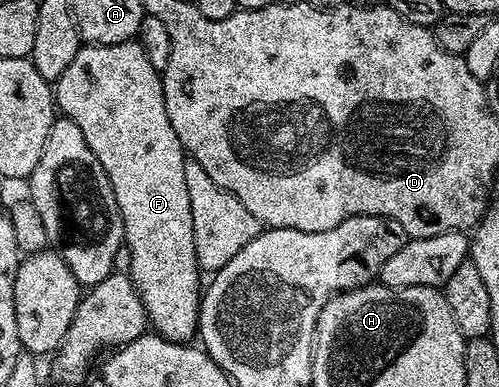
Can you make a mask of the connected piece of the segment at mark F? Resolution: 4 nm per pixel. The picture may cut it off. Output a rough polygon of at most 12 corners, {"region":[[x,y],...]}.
{"region":[[140,42],[82,45],[55,106],[103,164],[152,329],[198,333],[187,159]]}

